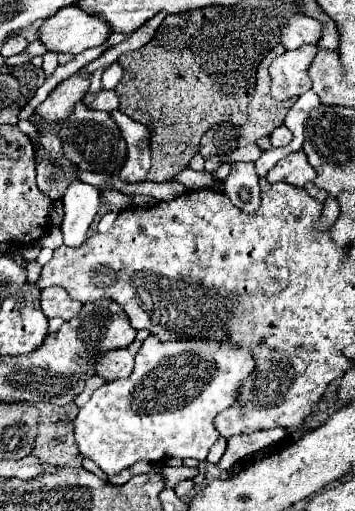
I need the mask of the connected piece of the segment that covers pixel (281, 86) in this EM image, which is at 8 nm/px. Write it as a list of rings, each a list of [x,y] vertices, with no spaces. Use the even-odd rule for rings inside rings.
[[[302,46],[292,52],[284,52],[270,66],[272,76],[272,96],[286,100],[292,96],[302,96],[312,88],[308,68],[316,56],[316,46]]]

